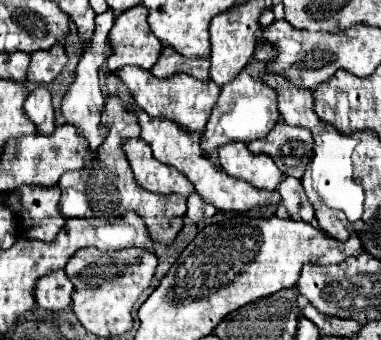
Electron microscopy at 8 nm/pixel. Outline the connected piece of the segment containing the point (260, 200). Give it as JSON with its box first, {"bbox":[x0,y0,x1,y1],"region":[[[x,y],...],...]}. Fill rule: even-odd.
{"bbox":[139,112,281,214],"region":[[[139,112],[139,126],[141,126],[141,138],[151,146],[153,156],[167,164],[173,166],[177,170],[181,170],[195,186],[195,192],[199,192],[199,196],[213,204],[219,212],[227,212],[227,214],[243,214],[249,212],[253,208],[265,208],[265,206],[277,206],[281,202],[279,192],[267,192],[267,190],[259,190],[253,188],[251,184],[245,184],[243,180],[231,180],[231,176],[225,176],[225,172],[221,172],[219,166],[215,166],[211,160],[205,160],[201,156],[201,148],[199,148],[199,134],[197,132],[187,132],[181,130],[175,122],[165,120],[165,118],[149,118],[145,112]]]}

